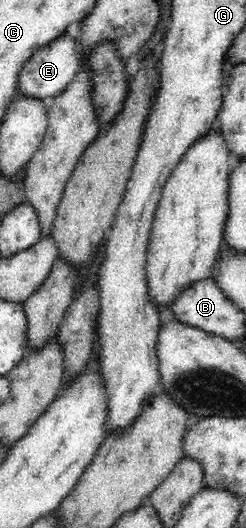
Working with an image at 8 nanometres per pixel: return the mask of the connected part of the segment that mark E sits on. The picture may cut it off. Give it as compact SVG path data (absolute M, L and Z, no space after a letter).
M65 32L50 44L39 48L28 58L28 62L20 70L16 94L28 95L49 102L72 82L80 67L81 59L80 54L78 54L78 44L73 37Z

